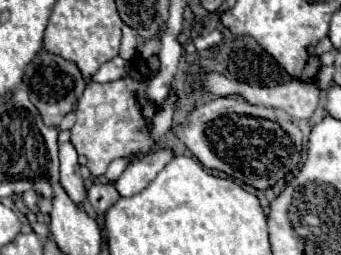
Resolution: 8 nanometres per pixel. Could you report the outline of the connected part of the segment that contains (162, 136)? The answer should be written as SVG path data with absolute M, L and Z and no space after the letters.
M170 95L168 101L162 105L160 113L156 115L152 138L159 146L172 149L175 156L186 155L189 154L188 149L171 130L174 117L174 103L176 103L176 95Z

